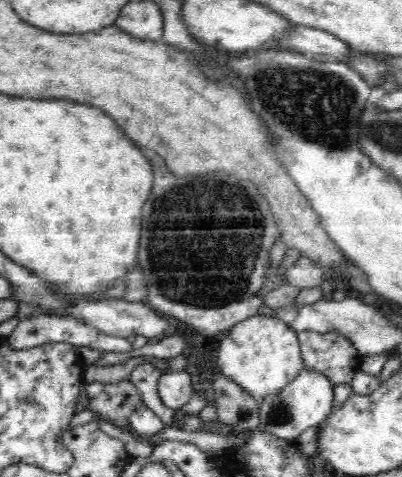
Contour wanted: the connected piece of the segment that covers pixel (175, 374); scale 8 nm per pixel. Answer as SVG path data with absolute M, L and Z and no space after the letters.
M191 370L165 372L158 381L158 395L168 409L180 409L186 405L197 387Z

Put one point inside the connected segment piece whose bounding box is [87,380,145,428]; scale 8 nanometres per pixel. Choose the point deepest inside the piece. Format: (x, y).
(125, 398)

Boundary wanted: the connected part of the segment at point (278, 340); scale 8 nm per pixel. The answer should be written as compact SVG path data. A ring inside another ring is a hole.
M272 313L250 315L238 321L220 342L215 362L221 374L261 400L279 393L305 366L297 332Z

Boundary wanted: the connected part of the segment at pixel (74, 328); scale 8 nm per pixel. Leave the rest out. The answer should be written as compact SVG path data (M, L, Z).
M32 314L26 320L20 320L16 328L6 337L6 342L16 350L28 350L34 346L40 346L40 344L48 344L48 342L89 346L106 352L130 352L133 349L130 341L124 337L103 333L72 317L52 314Z

